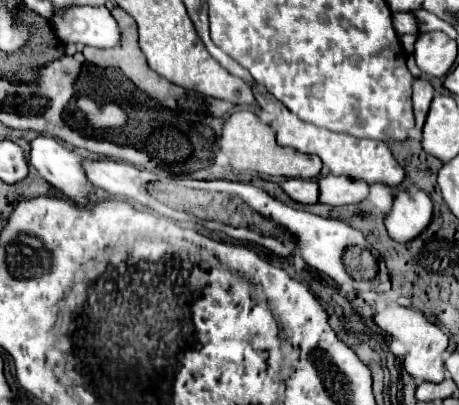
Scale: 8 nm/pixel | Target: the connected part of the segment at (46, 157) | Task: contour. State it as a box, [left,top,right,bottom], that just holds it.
[30,136,88,204]

